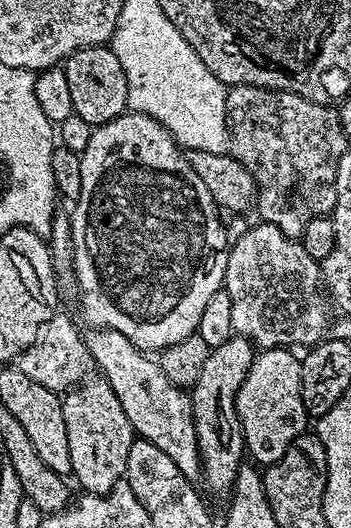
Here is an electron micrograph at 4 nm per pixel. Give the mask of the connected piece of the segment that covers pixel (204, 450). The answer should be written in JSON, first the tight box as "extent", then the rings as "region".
{"extent":[191,334,254,498],"region":[[[236,334],[230,336],[227,342],[223,342],[223,346],[210,351],[199,374],[199,382],[195,382],[191,390],[197,445],[201,455],[201,475],[204,483],[209,483],[210,490],[223,498],[233,491],[236,474],[247,456],[237,413],[237,395],[239,386],[243,386],[243,378],[247,378],[251,370],[254,355],[254,345],[245,337]]]}

